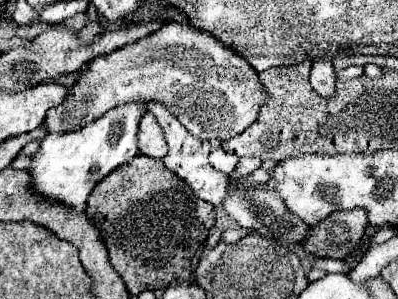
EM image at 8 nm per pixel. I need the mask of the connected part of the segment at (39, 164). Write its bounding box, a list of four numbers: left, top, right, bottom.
[30,103,146,211]

